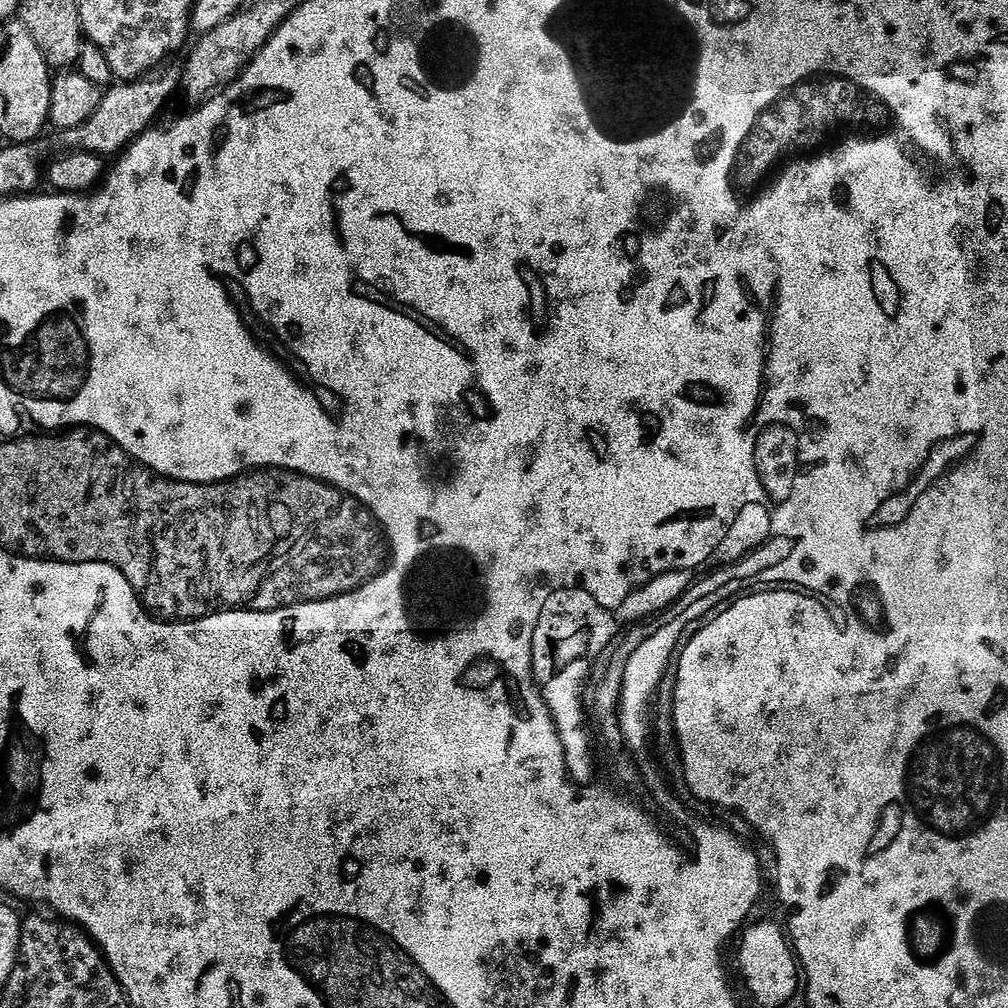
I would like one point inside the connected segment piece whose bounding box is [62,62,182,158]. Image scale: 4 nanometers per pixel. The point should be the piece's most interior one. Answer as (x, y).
(129, 109)

